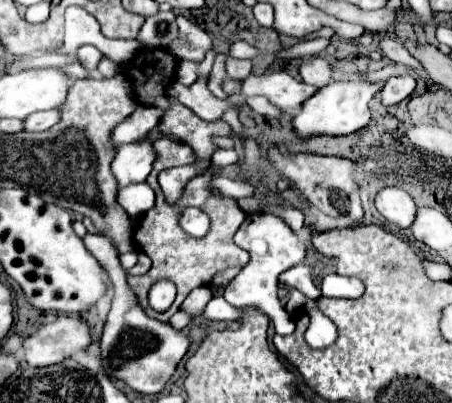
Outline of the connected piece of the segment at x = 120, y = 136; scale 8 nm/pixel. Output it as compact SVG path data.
M139 105L133 111L133 115L129 115L125 121L121 121L121 125L117 125L111 131L113 149L117 149L117 147L121 147L125 143L139 143L141 139L145 139L151 133L151 129L157 125L159 117L161 117L159 109Z

